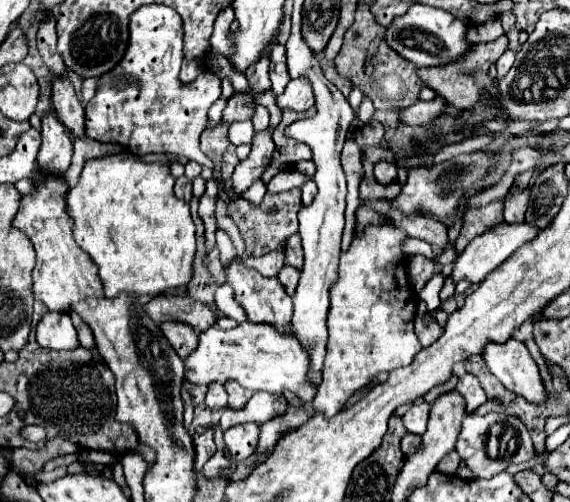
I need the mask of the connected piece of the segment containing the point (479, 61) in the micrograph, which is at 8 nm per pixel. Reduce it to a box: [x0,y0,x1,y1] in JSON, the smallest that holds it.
[416,36,508,110]

